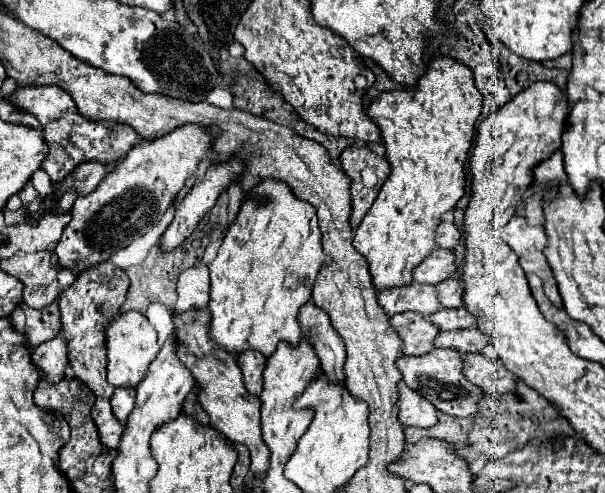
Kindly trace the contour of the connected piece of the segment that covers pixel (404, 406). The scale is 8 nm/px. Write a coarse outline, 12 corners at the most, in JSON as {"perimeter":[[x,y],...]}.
{"perimeter":[[403,380],[399,420],[405,426],[429,428],[437,422],[437,408]]}

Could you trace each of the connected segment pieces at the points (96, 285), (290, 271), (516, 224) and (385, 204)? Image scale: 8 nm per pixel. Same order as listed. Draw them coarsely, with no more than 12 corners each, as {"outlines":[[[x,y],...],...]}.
{"outlines":[[[113,262],[83,270],[59,296],[75,378],[97,396],[101,442],[117,448],[105,330],[127,300]],[[259,182],[211,272],[211,338],[301,340],[315,208]],[[513,216],[503,240],[523,270],[543,280],[553,306],[563,310],[557,280],[543,254],[547,232]],[[433,58],[381,94],[391,174],[353,246],[383,292],[413,282],[465,194],[483,98]]]}

